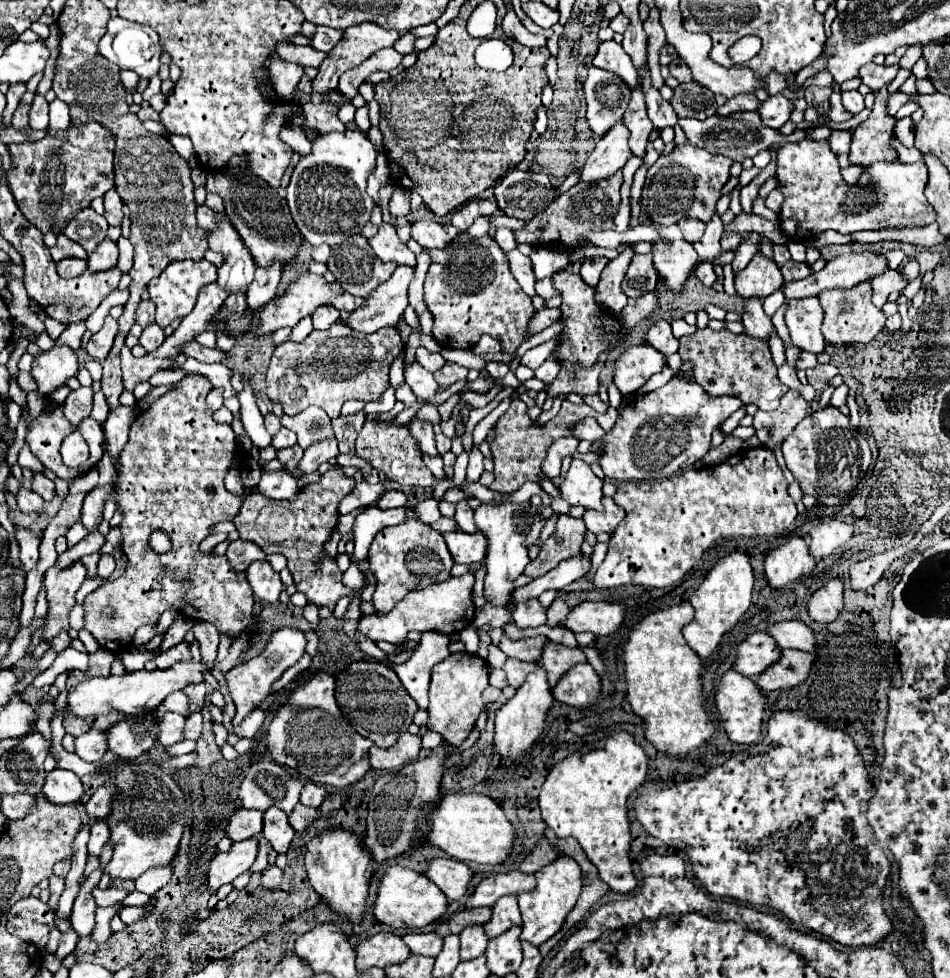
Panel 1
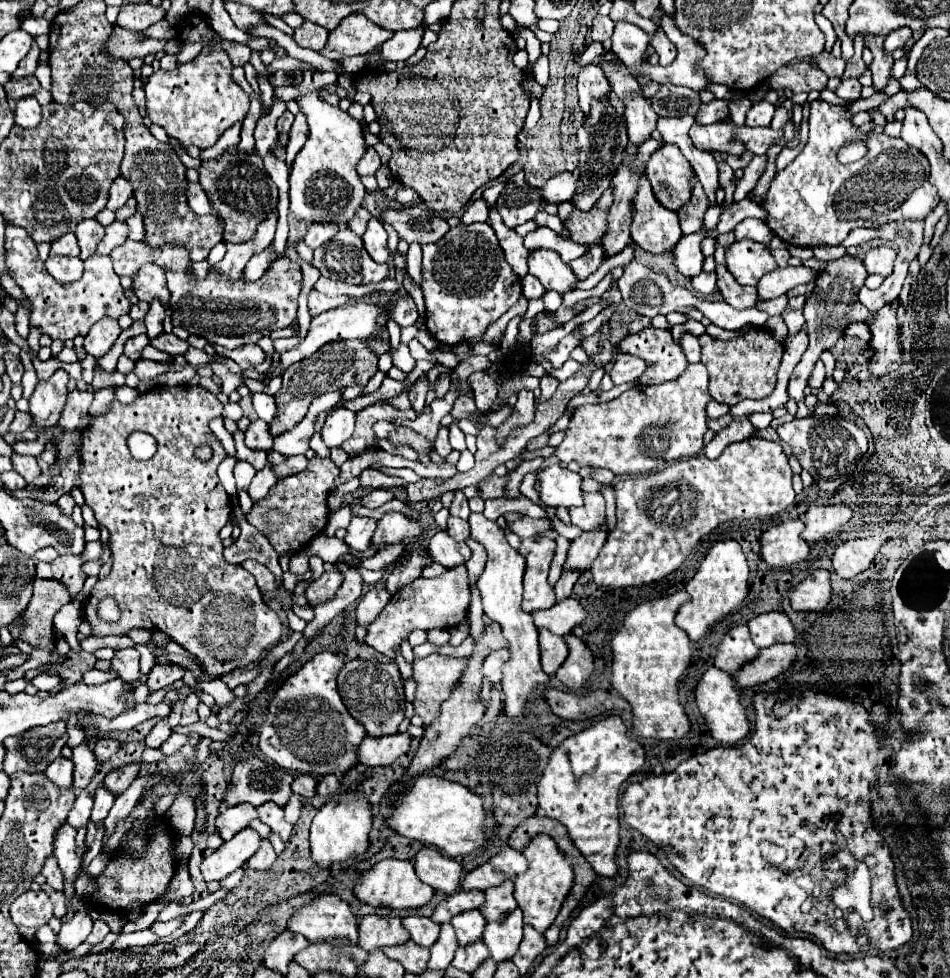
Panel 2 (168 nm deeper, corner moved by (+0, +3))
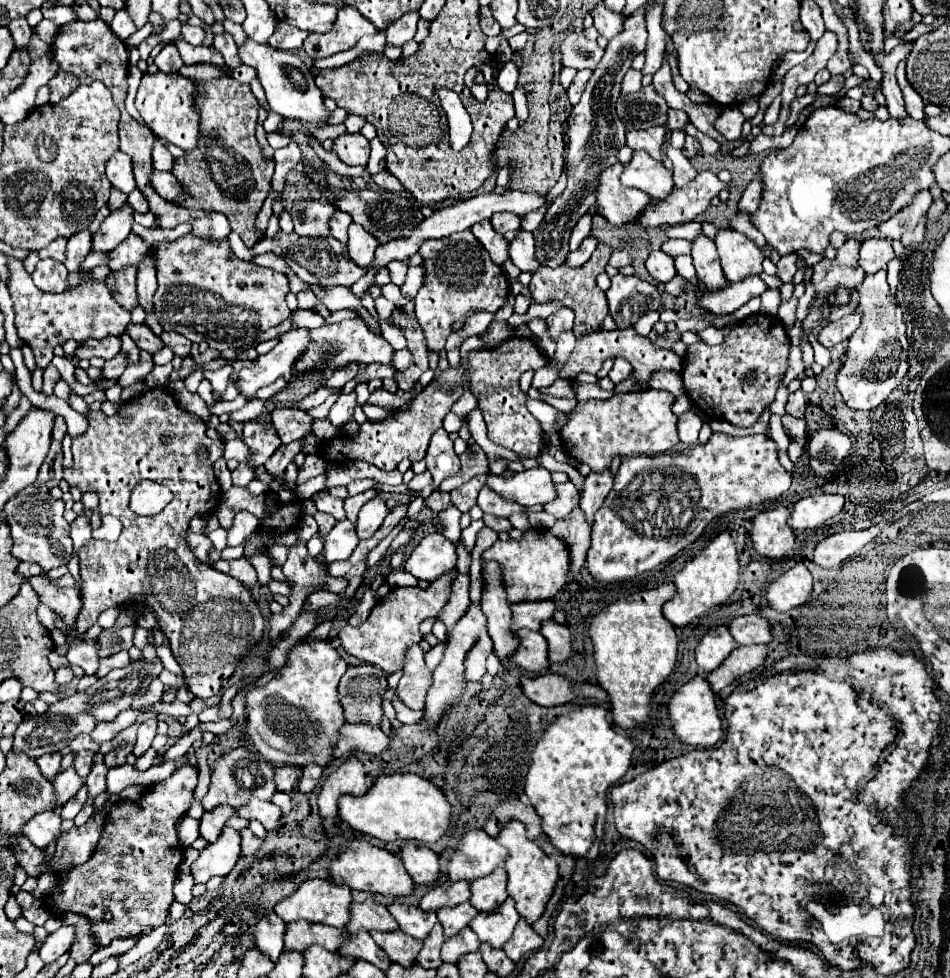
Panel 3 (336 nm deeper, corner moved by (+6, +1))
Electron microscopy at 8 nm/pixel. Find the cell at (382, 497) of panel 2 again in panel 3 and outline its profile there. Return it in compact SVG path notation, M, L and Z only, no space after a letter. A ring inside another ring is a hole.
M367 490L367 492L361 492L361 494L357 494L357 496L347 498L347 500L345 500L345 506L343 506L347 518L349 518L351 522L355 522L355 520L357 520L357 514L359 514L359 510L361 510L361 506L363 506L369 498L373 498L373 496L377 496L377 492L375 492L375 490Z

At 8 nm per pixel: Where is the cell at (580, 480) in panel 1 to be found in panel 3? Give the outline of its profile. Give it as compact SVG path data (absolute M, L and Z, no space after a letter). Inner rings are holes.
M545 468L523 470L511 478L487 476L487 486L505 500L513 500L521 506L547 504L555 498L555 484L551 480L551 472Z

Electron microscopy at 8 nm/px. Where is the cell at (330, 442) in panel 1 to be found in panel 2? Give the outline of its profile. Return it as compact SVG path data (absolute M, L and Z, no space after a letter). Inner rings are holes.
M337 410L333 412L323 426L323 442L327 448L335 448L341 446L345 440L349 440L349 436L353 434L355 428L355 414L351 410Z

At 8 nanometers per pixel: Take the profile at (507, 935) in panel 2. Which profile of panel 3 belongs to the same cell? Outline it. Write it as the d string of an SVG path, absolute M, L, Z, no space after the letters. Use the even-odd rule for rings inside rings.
M507 898L493 912L479 912L469 922L469 926L479 936L481 942L491 944L493 948L501 948L511 938L513 928L519 918L521 916L515 910L515 902L511 898Z

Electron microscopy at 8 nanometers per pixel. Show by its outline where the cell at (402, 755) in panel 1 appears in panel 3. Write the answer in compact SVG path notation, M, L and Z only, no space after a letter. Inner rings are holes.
M345 722L339 728L339 740L333 748L333 756L347 758L355 750L363 750L363 752L375 756L375 754L387 750L389 742L391 740L375 724L363 724L363 722L349 724L349 722Z

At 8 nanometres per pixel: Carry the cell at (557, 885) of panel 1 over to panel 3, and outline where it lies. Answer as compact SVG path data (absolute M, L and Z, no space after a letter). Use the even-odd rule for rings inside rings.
M507 820L495 840L501 846L505 846L509 852L507 862L505 862L507 892L515 900L517 912L527 920L527 924L533 924L543 914L545 904L551 898L551 890L555 888L555 882L559 878L557 862L555 862L555 858L549 858L547 854L543 854L543 850L525 836L525 826L519 820Z

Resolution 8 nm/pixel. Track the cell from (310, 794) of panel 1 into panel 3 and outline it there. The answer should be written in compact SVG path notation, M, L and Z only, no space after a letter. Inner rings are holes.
M275 766L275 776L273 776L273 780L275 780L277 790L281 790L281 792L291 792L291 790L295 790L295 786L297 786L299 774L297 774L297 770L295 770L293 766Z

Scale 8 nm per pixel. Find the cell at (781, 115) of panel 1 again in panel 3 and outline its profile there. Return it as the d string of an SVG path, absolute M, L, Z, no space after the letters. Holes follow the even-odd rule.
M725 106L721 110L721 116L715 120L715 130L725 138L725 140L737 140L741 138L741 126L745 122L745 116L737 106Z

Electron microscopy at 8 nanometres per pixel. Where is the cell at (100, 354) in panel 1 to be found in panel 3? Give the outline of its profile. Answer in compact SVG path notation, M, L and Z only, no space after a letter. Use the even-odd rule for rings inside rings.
M107 336L107 338L101 338L101 340L87 340L81 348L77 348L75 356L79 358L93 358L93 356L99 356L103 360L109 360L109 358L115 358L121 350L121 338L119 336Z

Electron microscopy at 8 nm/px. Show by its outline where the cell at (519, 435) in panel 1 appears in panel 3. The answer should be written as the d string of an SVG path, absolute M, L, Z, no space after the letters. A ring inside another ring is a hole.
M479 474L479 476L475 476L475 478L471 478L469 482L465 482L463 486L451 490L449 496L451 496L453 506L455 506L457 510L461 510L461 512L469 512L469 510L475 506L477 494L479 494L479 490L483 488L483 482L485 482L485 480L487 480L487 476L481 476L481 474Z

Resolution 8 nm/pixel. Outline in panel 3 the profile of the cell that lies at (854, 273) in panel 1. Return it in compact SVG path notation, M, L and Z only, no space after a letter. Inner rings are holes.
M751 276L739 282L729 282L723 288L707 290L703 284L699 284L699 290L695 292L695 304L709 314L715 316L727 316L741 308L747 300L761 296L767 290L767 284L759 276Z

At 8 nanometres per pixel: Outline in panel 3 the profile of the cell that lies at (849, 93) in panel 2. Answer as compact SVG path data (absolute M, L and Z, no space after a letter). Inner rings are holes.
M831 76L825 84L819 86L819 94L831 96L831 94L837 94L843 86L845 86L845 76Z

